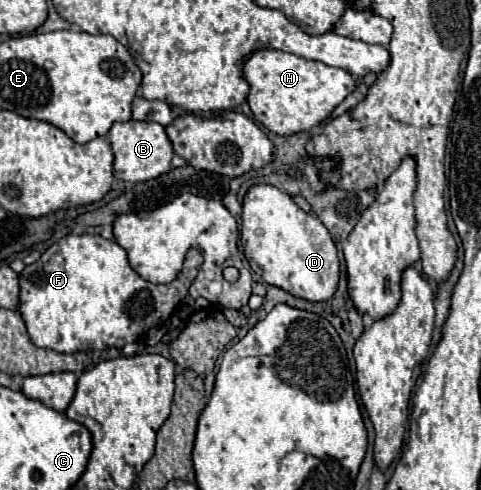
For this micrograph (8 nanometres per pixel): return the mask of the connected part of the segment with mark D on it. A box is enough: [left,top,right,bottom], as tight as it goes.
[242,185,340,301]

